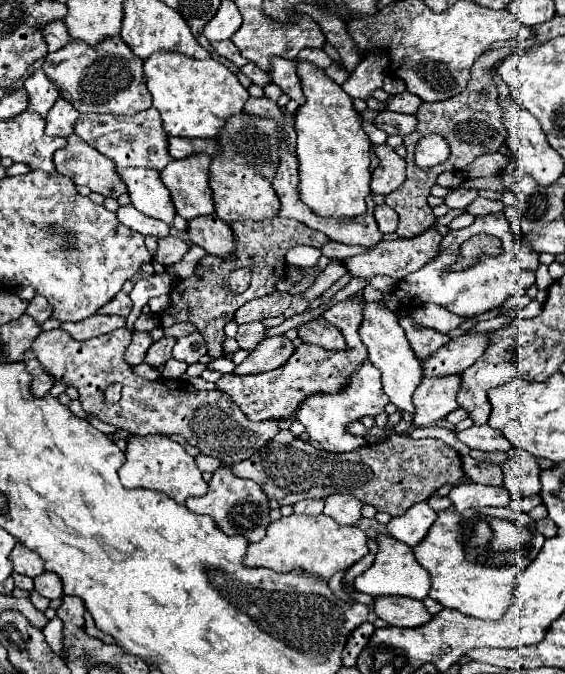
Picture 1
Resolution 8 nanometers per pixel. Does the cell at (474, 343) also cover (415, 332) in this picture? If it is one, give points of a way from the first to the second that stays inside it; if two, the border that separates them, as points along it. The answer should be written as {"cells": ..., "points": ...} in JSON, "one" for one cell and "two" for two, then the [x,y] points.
{"cells":"two","points":[[421,361],[425,361],[426,358],[430,357],[430,354],[439,350],[451,340]]}

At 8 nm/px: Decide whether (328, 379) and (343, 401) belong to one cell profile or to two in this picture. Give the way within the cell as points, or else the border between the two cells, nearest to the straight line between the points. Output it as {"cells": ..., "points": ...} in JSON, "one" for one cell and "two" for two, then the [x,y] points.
{"cells":"two","points":[[296,415],[300,404],[306,398],[319,393],[338,394],[338,392],[341,392],[349,384],[354,372],[368,359]]}

